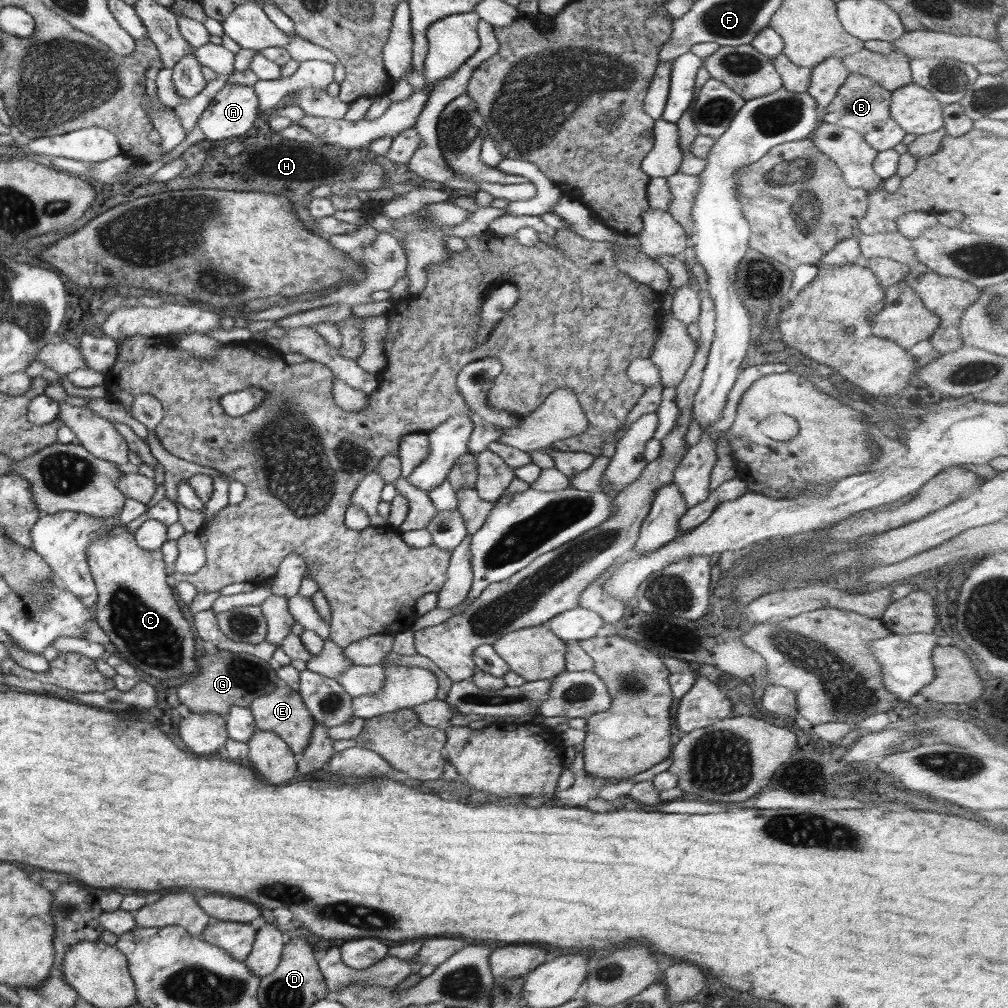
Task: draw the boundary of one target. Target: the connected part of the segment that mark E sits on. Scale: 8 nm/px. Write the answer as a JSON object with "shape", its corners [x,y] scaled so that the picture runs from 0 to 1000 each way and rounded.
{"shape":[[[286,680],[277,681],[268,686],[268,688],[262,688],[253,692],[247,700],[253,719],[257,724],[267,724],[273,726],[284,738],[288,744],[295,750],[306,740],[313,714],[308,705],[301,697],[296,685],[290,685]]]}

